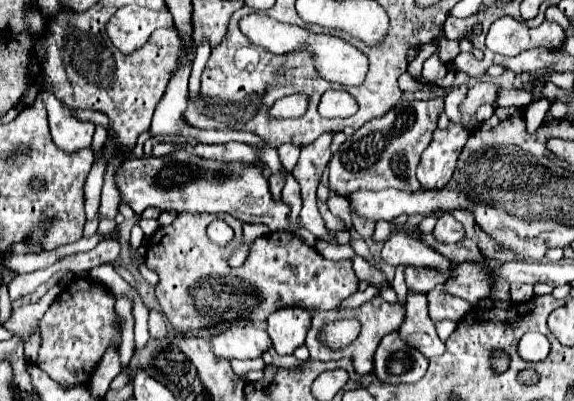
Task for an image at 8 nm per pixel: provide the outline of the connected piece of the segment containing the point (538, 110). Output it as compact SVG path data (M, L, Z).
M543 97L541 101L535 101L535 103L529 103L529 105L527 105L525 119L527 119L527 131L529 131L529 133L535 131L535 129L541 125L541 121L543 121L549 105L551 105L551 103L549 103L549 99L545 99L545 97Z

